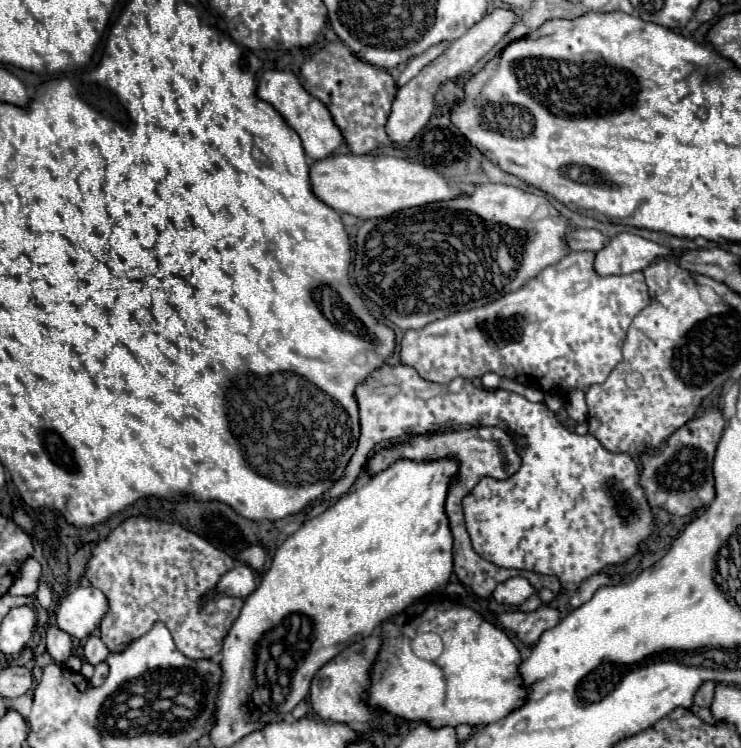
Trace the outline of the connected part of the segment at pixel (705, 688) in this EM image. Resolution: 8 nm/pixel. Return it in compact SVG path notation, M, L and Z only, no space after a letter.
M704 682L694 696L694 704L700 708L710 708L710 704L714 700L714 688L716 688L714 682Z

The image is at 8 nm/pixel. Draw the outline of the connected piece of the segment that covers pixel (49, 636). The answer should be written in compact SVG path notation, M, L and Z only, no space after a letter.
M50 626L46 630L46 650L48 650L48 654L52 656L54 662L66 664L68 658L72 656L72 648L74 648L72 638L66 632L62 632L56 626Z

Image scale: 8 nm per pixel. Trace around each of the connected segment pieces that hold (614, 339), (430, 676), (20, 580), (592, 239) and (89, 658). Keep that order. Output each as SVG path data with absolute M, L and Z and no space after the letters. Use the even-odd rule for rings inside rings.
M570 252L558 264L544 268L544 272L540 272L520 290L510 292L492 304L468 312L456 312L444 320L434 320L422 330L408 330L402 338L402 362L412 366L424 380L438 384L448 384L458 376L480 378L486 372L496 372L498 376L508 376L518 384L562 396L568 396L574 390L586 392L592 384L602 384L622 360L622 344L626 340L628 326L632 324L634 316L650 304L650 294L642 272L626 276L596 274L594 256L596 254L592 252ZM496 318L500 318L504 326L512 326L508 330L510 338L504 338L502 344L496 344L484 332L484 324L494 322Z
M442 598L415 602L392 620L382 624L384 642L374 666L372 686L366 692L366 700L370 702L370 706L374 704L374 708L384 710L396 718L428 720L428 724L432 724L434 728L448 724L480 726L502 720L512 710L520 708L528 698L522 676L518 672L518 666L522 662L518 648L512 644L504 630L486 622L472 608L466 608L457 601L445 604L439 599Z
M33 557L28 558L23 564L8 593L12 596L30 596L35 594L39 581L42 579L40 563Z
M574 228L568 234L568 246L570 246L570 250L592 250L592 252L598 252L606 244L608 244L608 238L600 230Z
M90 636L90 638L86 640L84 648L82 648L82 658L84 658L86 662L90 662L92 666L104 662L104 660L108 658L108 654L110 654L110 650L106 648L106 644L104 644L98 636Z

